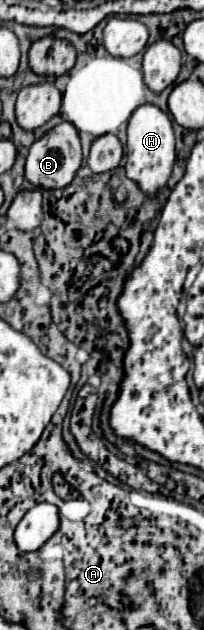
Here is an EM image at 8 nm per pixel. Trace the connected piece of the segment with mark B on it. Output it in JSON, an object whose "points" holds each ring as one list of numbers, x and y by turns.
{"points":[[63,121,57,127,53,127,51,131,47,131,47,135,43,139,39,139,37,143,31,145,27,163,25,163,25,179,31,185,35,185,37,189,61,189,73,181,75,173,81,167,81,161,83,161,83,153,81,153,79,133,71,123]]}

